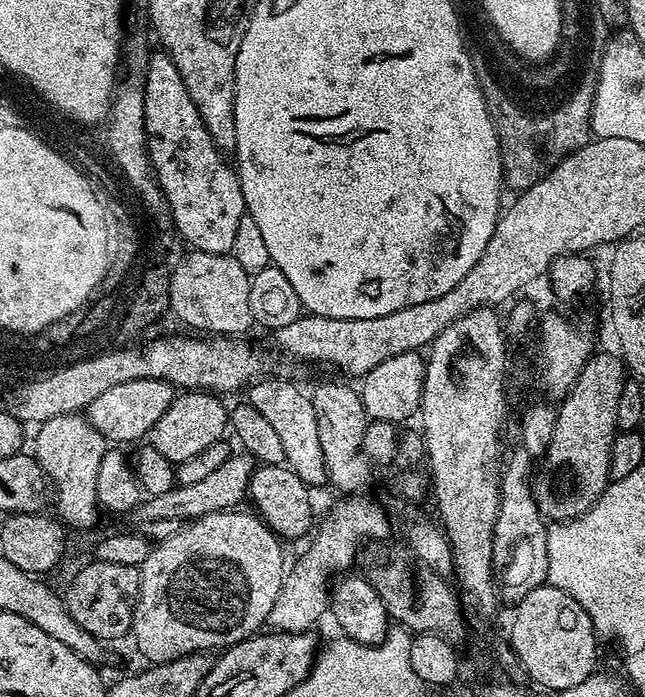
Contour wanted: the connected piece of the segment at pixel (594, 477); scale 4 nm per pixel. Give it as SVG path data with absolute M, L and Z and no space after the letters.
M593 351L586 366L578 374L574 386L556 408L554 434L543 449L544 461L539 461L532 482L534 502L548 522L563 522L578 518L598 502L610 483L608 466L612 443L618 431L618 397L626 379L626 365L615 351Z

